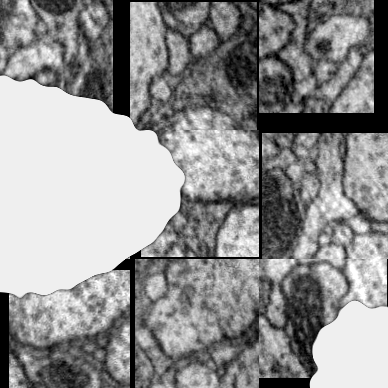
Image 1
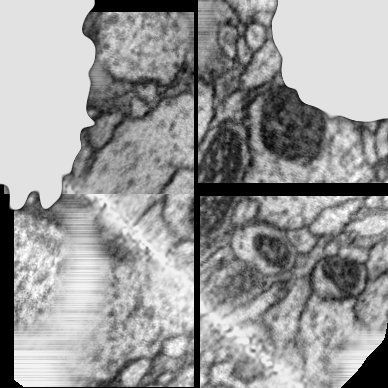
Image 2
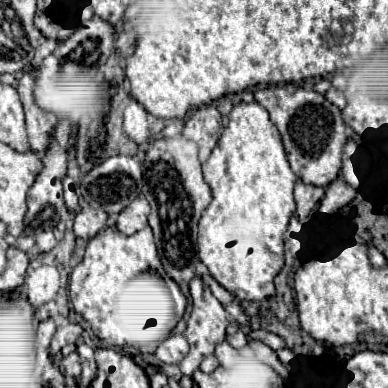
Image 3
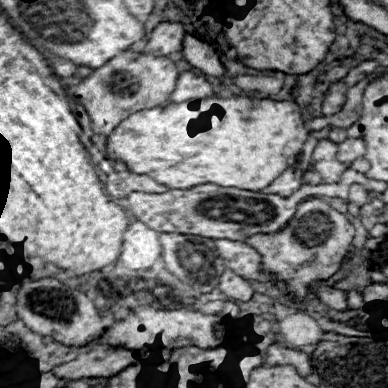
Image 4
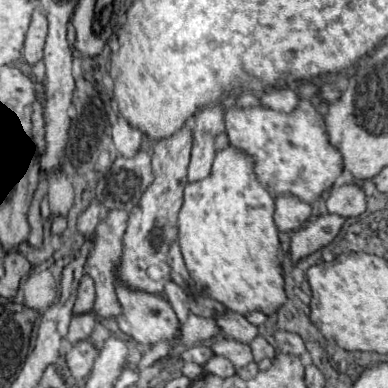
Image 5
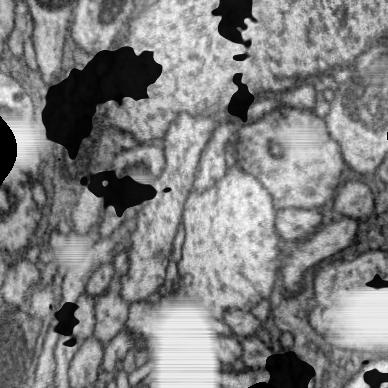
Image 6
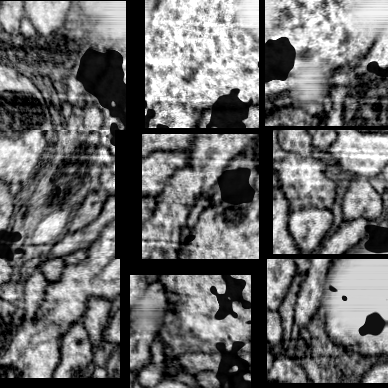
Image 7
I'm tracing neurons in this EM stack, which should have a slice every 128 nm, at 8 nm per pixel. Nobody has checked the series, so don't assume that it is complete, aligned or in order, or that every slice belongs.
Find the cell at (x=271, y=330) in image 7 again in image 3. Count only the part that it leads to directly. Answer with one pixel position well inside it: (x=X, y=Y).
(x=207, y=327)

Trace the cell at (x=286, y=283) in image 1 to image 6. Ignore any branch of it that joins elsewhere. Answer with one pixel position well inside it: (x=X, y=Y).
(x=152, y=244)

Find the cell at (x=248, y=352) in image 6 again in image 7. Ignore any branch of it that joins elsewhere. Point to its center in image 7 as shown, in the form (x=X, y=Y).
(x=284, y=370)

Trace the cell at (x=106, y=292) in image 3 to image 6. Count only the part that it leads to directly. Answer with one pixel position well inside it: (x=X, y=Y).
(x=144, y=318)

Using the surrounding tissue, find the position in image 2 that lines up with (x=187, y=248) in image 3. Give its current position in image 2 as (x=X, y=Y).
(x=227, y=137)

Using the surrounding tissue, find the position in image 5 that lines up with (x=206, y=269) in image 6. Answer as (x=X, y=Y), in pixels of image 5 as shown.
(x=210, y=269)

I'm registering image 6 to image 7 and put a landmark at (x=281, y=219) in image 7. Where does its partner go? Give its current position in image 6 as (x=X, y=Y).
(x=258, y=223)

